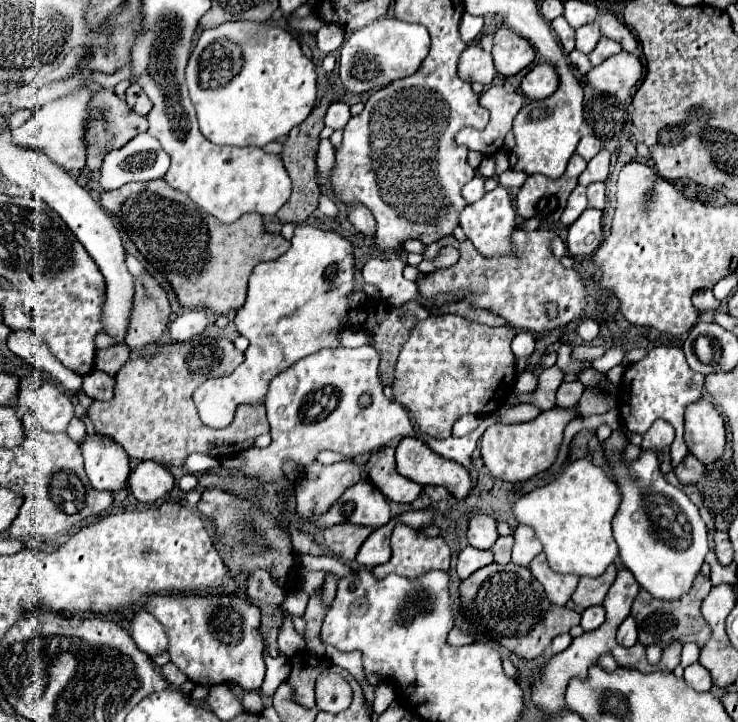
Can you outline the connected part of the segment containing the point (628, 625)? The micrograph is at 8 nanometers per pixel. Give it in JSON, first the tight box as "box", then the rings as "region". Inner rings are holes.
{"box":[616,616,638,648],"region":[[[628,616],[628,618],[620,624],[616,640],[618,640],[618,644],[622,644],[622,646],[626,646],[626,648],[630,648],[630,646],[636,644],[636,640],[638,640],[638,630],[636,630],[636,620],[634,620],[632,616]]]}

